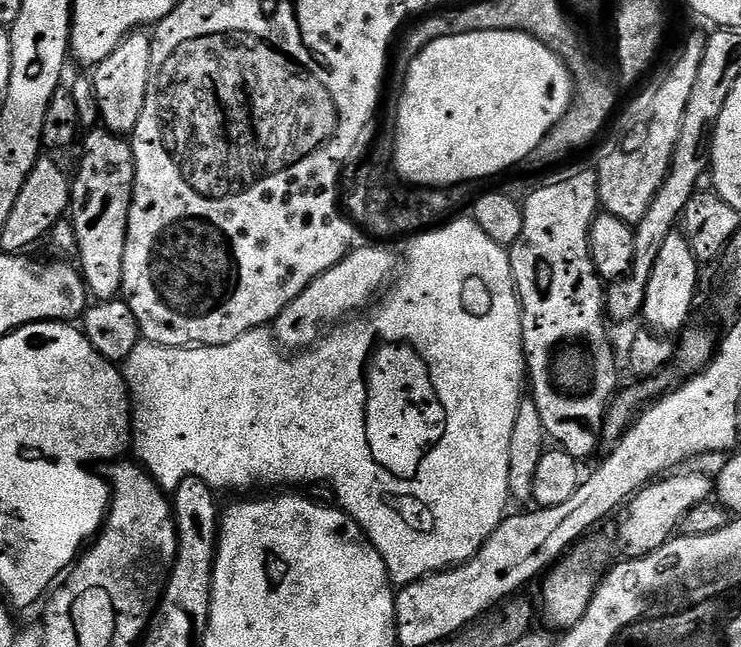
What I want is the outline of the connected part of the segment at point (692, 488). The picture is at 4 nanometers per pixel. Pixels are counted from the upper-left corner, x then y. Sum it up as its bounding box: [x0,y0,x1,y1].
[616,472,714,557]

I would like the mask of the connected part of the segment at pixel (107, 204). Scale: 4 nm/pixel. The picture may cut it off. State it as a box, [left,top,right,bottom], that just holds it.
[70,126,136,301]

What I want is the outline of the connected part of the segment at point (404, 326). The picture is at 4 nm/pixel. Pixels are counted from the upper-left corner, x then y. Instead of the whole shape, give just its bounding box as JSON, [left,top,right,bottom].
[122,218,526,586]

